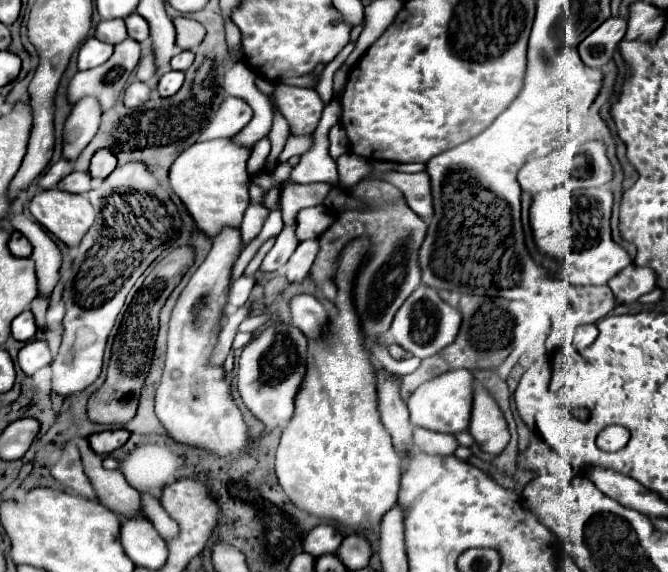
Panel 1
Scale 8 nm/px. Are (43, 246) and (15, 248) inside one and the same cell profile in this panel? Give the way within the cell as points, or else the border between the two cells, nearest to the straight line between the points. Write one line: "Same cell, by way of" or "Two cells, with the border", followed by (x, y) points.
Two cells, with the border (14, 229), (24, 234), (24, 236), (27, 236), (28, 240), (32, 243), (33, 252), (31, 257)

